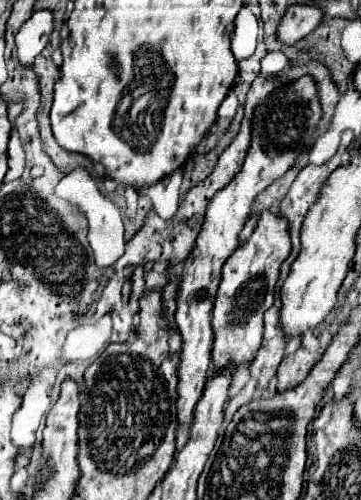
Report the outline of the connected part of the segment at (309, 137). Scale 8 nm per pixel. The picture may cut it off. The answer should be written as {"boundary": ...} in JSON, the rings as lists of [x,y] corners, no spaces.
{"boundary":[[[302,76],[292,82],[280,84],[262,104],[254,110],[252,142],[242,164],[242,170],[210,200],[202,230],[196,238],[196,246],[186,258],[182,282],[178,288],[178,310],[174,314],[176,326],[182,334],[182,354],[178,366],[178,420],[188,424],[198,398],[202,396],[208,376],[210,350],[212,350],[212,304],[216,300],[216,288],[220,284],[222,266],[230,254],[238,248],[240,232],[248,220],[254,198],[264,192],[272,182],[282,178],[296,160],[308,150],[316,138],[316,128],[322,118],[322,106],[318,88],[312,76]]]}

